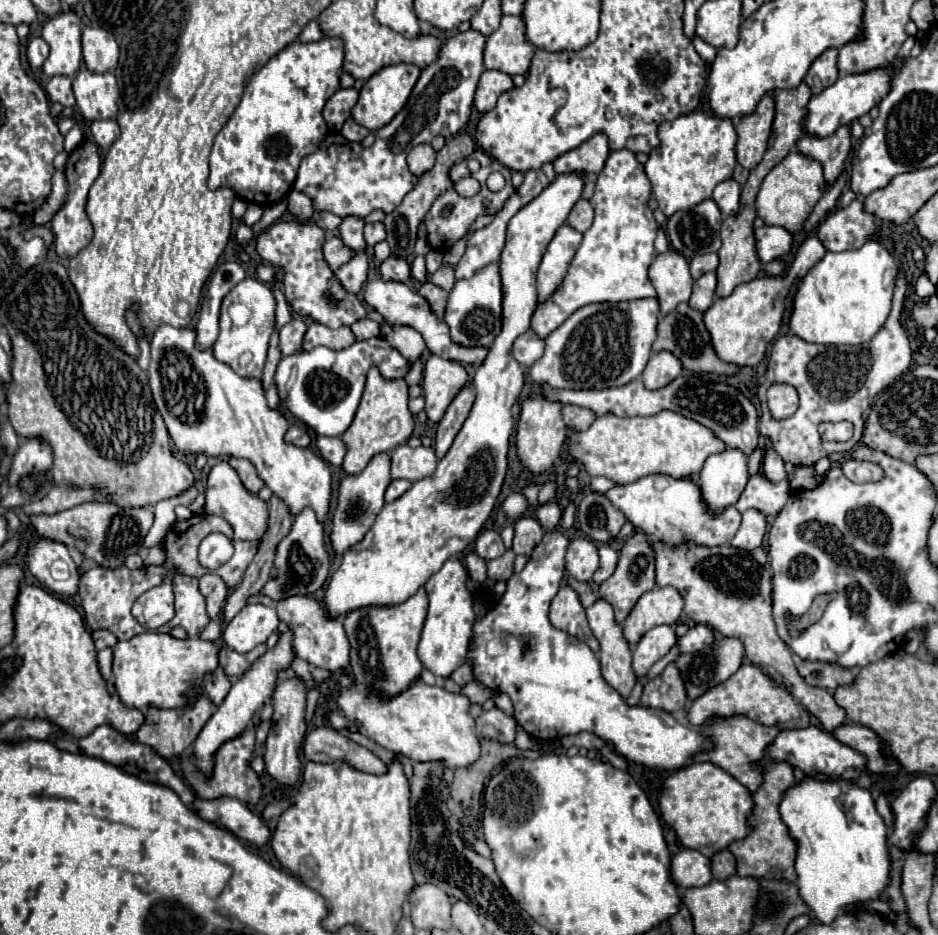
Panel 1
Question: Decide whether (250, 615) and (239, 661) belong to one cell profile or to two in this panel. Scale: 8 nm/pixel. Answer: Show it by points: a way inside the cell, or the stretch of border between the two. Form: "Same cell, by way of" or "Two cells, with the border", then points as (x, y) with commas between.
Two cells, with the border (226, 646), (230, 647), (233, 651), (237, 651), (237, 653), (249, 653), (249, 651), (252, 651), (255, 647), (257, 647), (257, 645), (266, 643)

